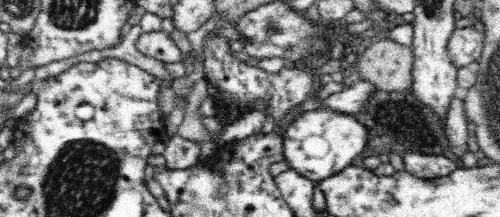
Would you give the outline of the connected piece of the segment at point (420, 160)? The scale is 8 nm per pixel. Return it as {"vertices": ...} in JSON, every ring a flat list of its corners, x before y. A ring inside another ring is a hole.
{"vertices":[[406,149,401,157,405,170,421,179,444,176,456,169,454,162,442,155,424,154,422,151]]}

